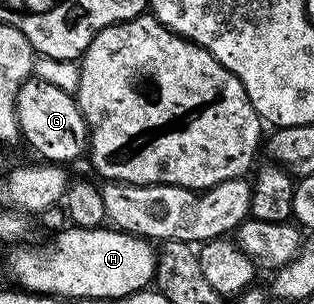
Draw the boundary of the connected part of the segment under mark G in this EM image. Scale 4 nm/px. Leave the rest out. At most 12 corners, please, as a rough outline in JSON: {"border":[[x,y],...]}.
{"border":[[36,77],[19,89],[20,136],[42,160],[70,165],[89,126],[70,92]]}

